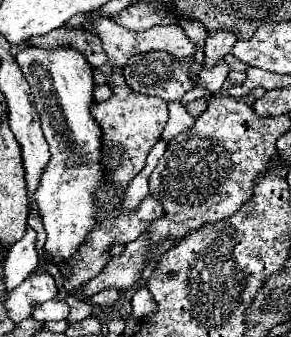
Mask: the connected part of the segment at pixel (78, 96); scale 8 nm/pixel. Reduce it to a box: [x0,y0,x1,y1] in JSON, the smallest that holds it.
[16,47,102,261]

